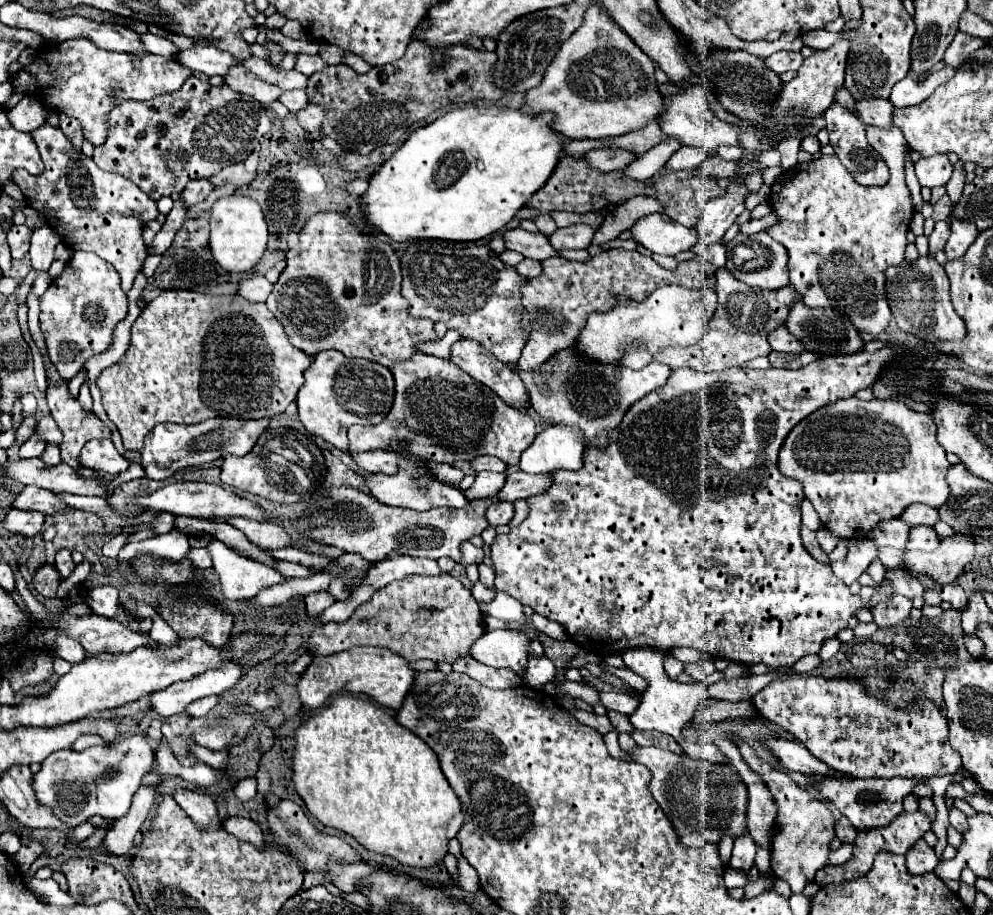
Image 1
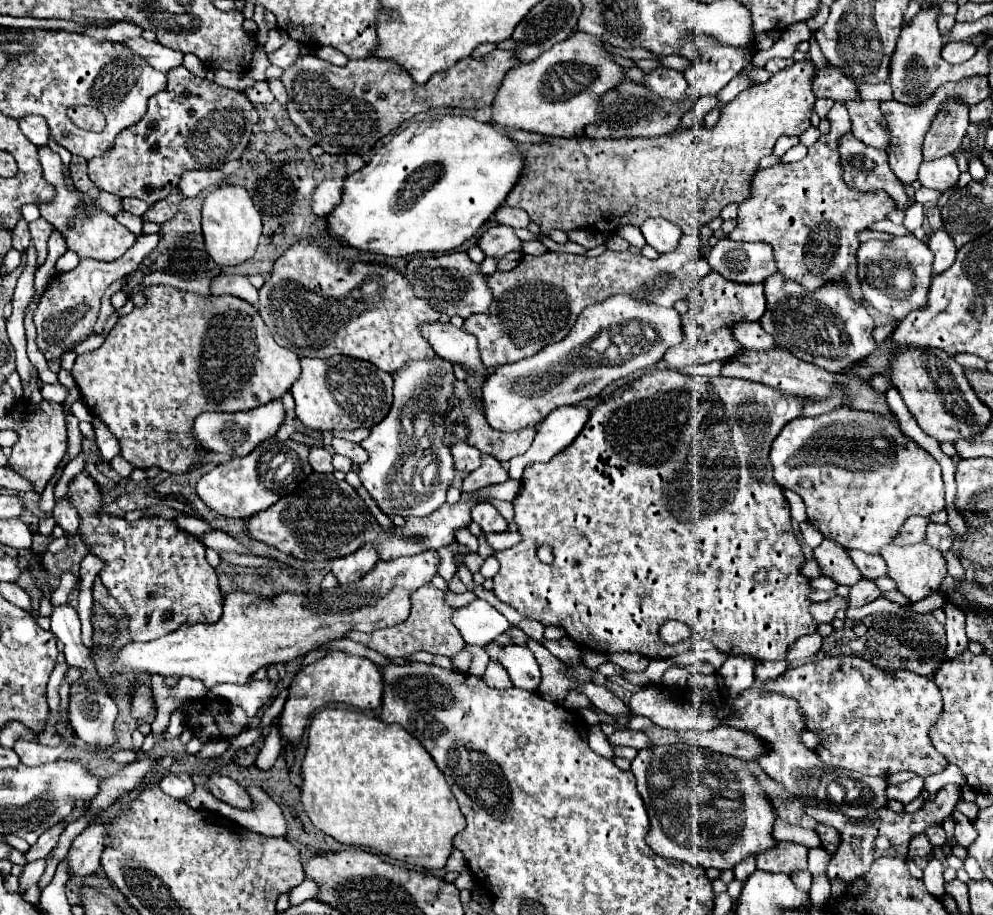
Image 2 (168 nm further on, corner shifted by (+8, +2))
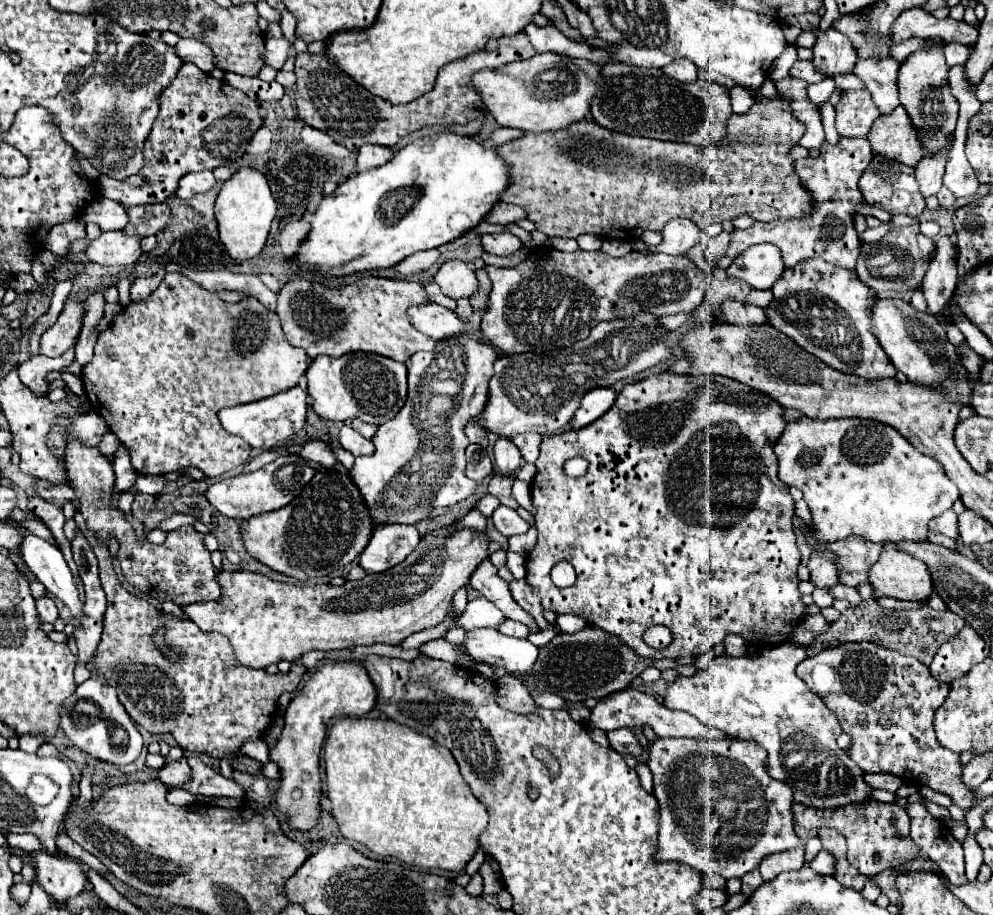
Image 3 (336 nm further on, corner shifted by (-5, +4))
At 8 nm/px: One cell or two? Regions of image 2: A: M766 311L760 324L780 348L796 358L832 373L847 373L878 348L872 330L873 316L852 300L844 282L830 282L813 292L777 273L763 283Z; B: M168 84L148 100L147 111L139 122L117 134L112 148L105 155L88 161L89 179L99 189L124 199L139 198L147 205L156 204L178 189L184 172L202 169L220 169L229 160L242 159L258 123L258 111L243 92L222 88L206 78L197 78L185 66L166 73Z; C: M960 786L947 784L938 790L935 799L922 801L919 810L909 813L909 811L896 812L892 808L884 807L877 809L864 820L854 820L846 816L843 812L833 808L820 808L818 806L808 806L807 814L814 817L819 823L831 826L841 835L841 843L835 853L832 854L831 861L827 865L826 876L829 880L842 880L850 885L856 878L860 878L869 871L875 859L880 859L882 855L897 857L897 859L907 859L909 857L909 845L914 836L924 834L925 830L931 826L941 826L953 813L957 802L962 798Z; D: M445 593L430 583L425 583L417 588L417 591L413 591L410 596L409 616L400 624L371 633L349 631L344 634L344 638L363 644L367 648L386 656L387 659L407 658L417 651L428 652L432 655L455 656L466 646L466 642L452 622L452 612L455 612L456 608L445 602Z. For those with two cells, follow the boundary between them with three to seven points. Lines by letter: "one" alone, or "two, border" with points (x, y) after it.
A: one
B: one
C: one
D: one

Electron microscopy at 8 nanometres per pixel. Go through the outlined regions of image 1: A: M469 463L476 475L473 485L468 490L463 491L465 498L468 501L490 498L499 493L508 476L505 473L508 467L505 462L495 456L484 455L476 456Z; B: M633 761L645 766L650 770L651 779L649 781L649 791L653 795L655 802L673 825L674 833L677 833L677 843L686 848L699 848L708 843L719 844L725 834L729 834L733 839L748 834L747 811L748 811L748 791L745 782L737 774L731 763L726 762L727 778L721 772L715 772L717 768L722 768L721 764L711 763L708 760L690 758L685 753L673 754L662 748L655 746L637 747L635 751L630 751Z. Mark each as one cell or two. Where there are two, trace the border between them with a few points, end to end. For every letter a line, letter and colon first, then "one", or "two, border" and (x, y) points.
A: two, border (475, 473), (483, 470), (502, 471), (504, 473)
B: one

